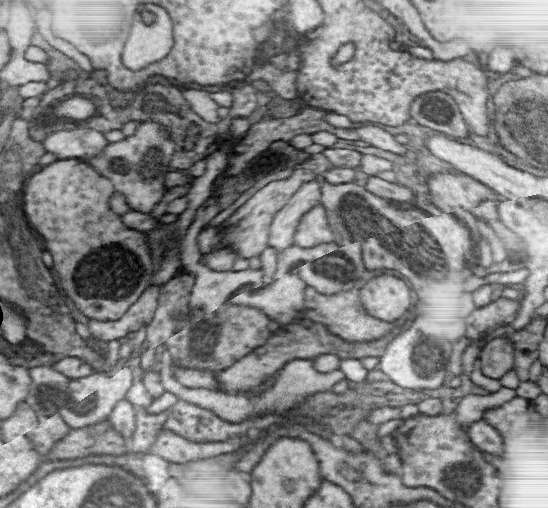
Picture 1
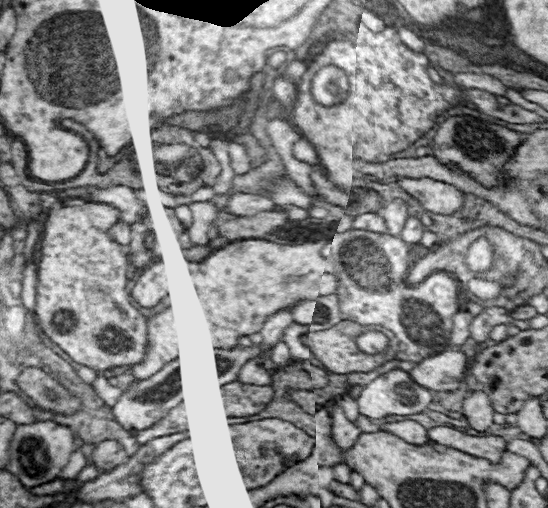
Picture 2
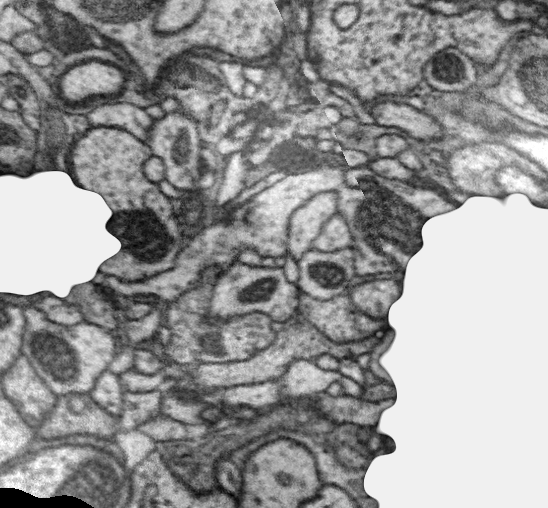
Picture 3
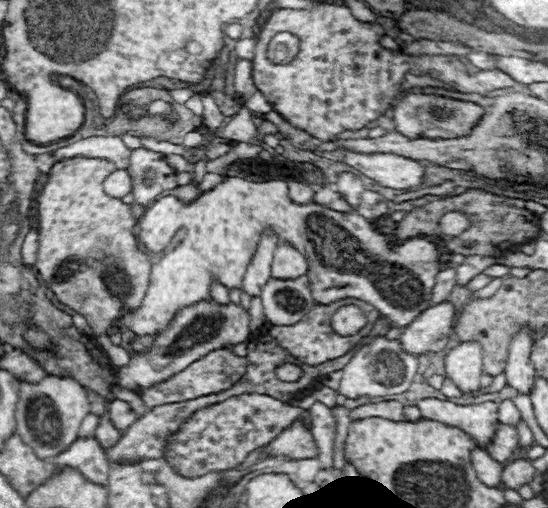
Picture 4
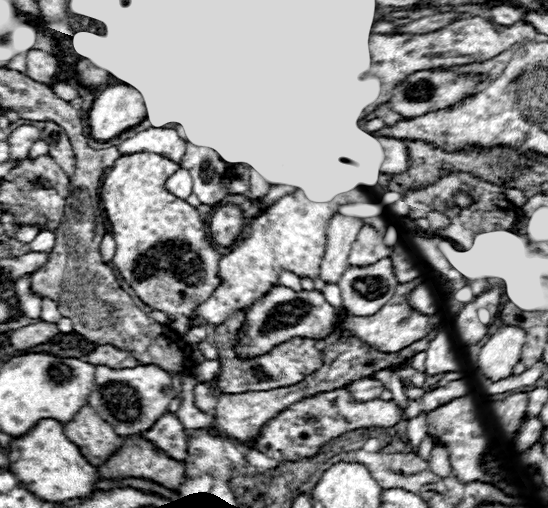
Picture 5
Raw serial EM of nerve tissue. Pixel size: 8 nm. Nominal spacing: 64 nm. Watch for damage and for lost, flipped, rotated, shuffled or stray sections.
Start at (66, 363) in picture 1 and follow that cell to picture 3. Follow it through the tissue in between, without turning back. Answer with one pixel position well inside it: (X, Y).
(56, 311)

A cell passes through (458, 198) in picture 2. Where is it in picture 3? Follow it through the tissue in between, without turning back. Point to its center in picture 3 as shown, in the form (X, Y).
(422, 127)

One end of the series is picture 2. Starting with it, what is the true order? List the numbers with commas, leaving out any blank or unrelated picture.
2, 4, 5, 3, 1

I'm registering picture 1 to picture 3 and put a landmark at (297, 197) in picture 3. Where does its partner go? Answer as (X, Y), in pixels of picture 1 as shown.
(279, 199)

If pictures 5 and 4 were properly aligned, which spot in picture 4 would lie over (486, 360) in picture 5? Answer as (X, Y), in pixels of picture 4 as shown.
(451, 366)

